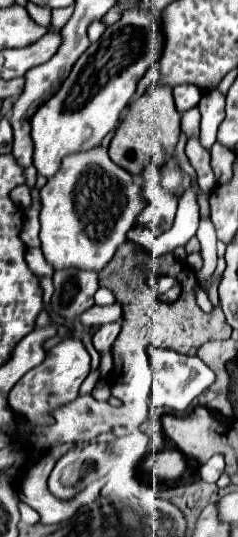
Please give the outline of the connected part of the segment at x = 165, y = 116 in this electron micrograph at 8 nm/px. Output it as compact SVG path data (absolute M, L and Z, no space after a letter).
M153 84L147 88L143 96L135 98L129 104L127 114L117 126L115 136L109 144L109 158L129 174L139 176L153 158L157 158L157 162L171 158L179 140L179 130L181 130L181 114L175 108L171 86Z

